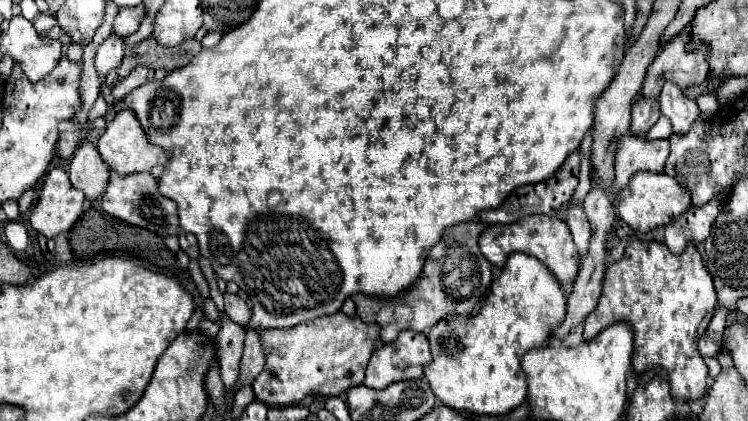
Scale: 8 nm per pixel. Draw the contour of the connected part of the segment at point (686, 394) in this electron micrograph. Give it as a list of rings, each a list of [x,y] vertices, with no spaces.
[[[631,235],[623,259],[611,263],[605,271],[601,297],[595,311],[583,323],[583,337],[593,339],[603,327],[615,321],[631,323],[635,331],[635,373],[659,365],[667,371],[671,395],[677,401],[699,399],[707,391],[707,365],[697,349],[697,341],[705,333],[715,307],[717,293],[713,279],[695,243],[689,243],[681,255],[675,255],[665,243],[641,241],[637,235]]]

